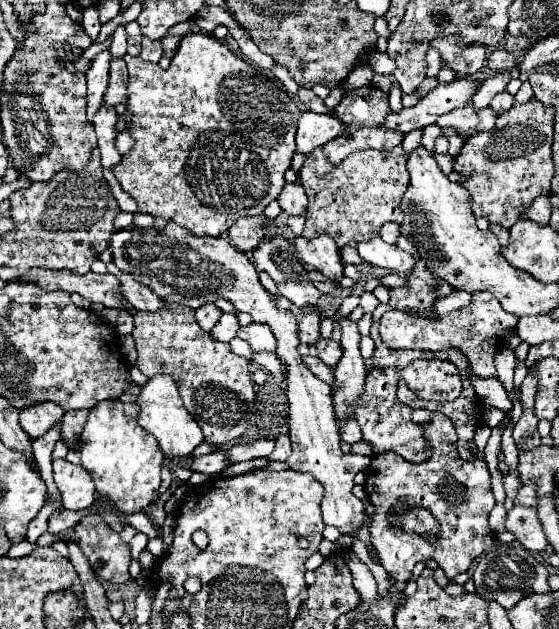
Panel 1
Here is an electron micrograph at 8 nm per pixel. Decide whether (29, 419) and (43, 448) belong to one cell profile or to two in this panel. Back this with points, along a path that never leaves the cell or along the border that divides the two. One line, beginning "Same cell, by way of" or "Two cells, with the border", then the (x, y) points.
Two cells, with the border (33, 441), (46, 434), (54, 424), (62, 421)

